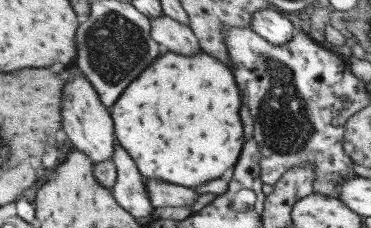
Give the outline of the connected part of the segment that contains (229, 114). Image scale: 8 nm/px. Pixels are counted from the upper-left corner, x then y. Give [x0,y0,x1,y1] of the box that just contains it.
[112,50,244,185]

